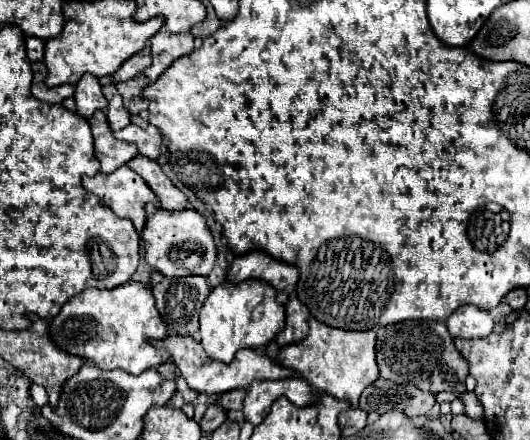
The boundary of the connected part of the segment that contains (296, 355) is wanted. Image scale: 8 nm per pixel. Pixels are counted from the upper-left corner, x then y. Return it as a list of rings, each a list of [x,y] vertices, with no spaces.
[[[314,316],[308,318],[308,326],[310,326],[308,336],[296,344],[282,348],[278,354],[278,362],[286,368],[300,372],[316,390],[328,392],[338,400],[348,398],[351,407],[358,408],[362,390],[378,378],[376,330],[360,332],[360,330],[332,328],[314,320]]]

